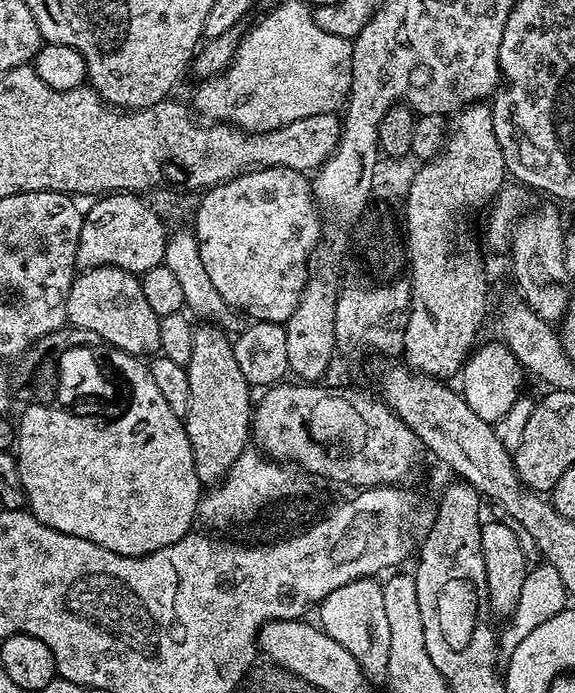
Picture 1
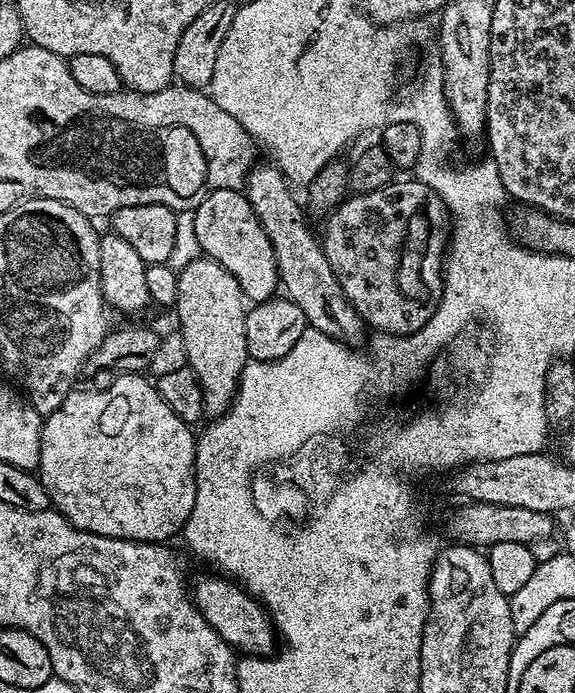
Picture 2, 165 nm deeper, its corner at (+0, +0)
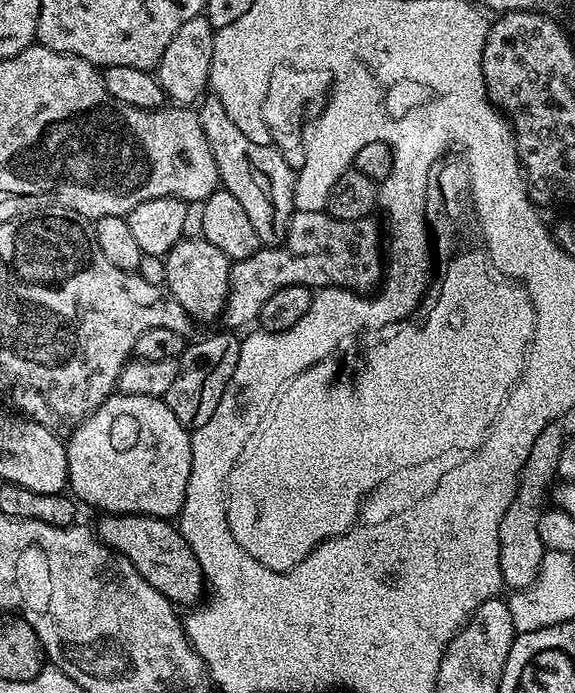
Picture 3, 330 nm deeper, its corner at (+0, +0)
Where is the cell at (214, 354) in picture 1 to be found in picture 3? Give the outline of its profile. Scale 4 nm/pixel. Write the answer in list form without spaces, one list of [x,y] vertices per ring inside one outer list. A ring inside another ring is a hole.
[[[185,238],[179,240],[163,259],[165,262],[165,285],[168,291],[174,294],[174,298],[178,298],[182,310],[186,310],[186,314],[193,322],[200,323],[201,320],[204,324],[212,324],[216,320],[217,323],[224,315],[224,307],[226,306],[226,298],[228,297],[230,270],[232,269],[232,260],[230,257],[222,254],[222,250],[218,246],[214,246],[211,240]]]

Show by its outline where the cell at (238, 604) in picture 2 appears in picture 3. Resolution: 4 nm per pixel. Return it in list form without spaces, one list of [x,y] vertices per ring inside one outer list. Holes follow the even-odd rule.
[[[104,514],[94,524],[94,531],[104,544],[125,556],[166,599],[177,606],[195,606],[205,599],[206,585],[204,575],[194,558],[194,550],[190,550],[190,542],[181,534],[179,527],[172,520],[160,520],[157,516],[135,516],[126,514]]]

